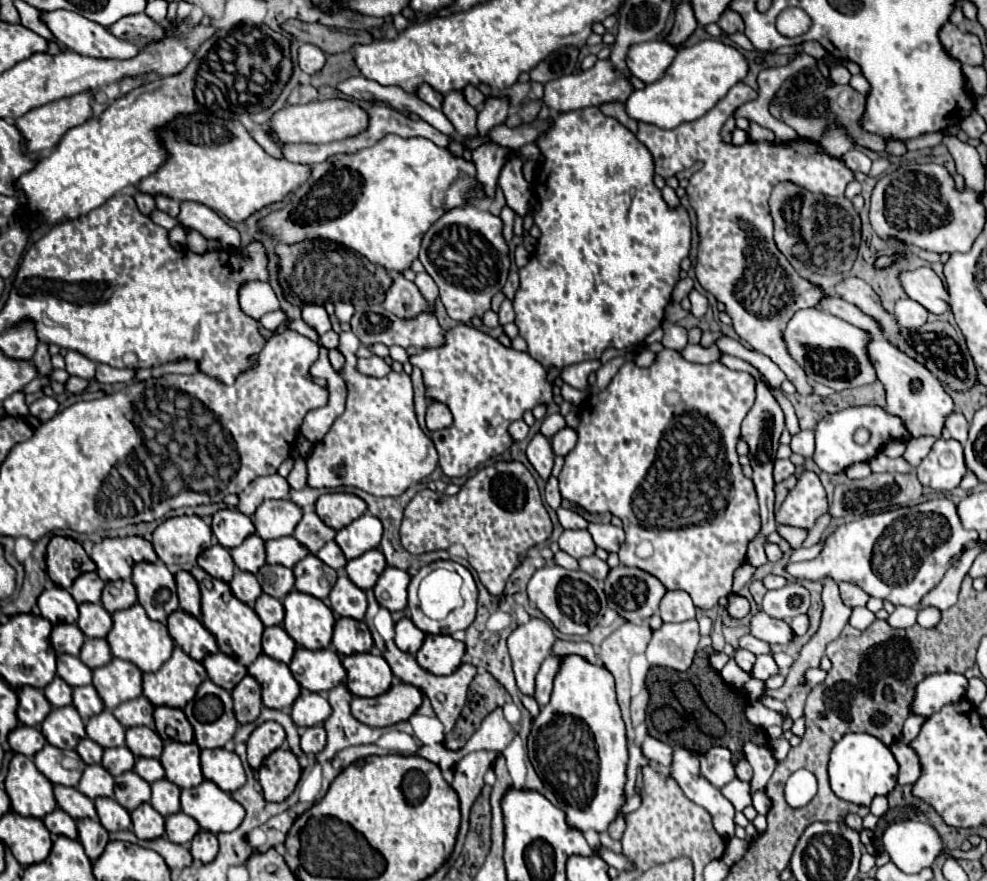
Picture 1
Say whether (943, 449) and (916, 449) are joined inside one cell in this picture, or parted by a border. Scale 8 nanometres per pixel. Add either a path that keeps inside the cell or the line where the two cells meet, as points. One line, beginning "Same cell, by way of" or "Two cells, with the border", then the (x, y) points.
Two cells, with the border (915, 470), (916, 467), (923, 461), (923, 458), (927, 457), (927, 454), (929, 454), (929, 452), (931, 451), (933, 444), (936, 442), (936, 439)

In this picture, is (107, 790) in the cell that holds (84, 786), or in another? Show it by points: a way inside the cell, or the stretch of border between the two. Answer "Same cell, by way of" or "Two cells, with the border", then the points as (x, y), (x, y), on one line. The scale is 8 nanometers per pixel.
Same cell, by way of (96, 788)

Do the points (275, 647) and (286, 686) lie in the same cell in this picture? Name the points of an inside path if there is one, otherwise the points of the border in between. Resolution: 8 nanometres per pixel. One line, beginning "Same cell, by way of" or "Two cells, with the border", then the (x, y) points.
Two cells, with the border (263, 653), (273, 658), (273, 660), (278, 660), (279, 662), (289, 665)

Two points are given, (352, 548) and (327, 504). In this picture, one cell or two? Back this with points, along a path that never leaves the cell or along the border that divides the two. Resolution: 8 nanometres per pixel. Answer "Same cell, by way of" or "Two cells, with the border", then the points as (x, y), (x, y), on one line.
Two cells, with the border (336, 531), (345, 528), (353, 520), (357, 520), (359, 516), (368, 512)

